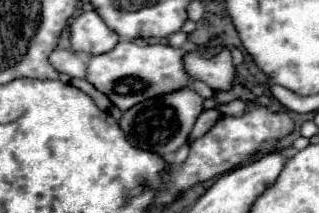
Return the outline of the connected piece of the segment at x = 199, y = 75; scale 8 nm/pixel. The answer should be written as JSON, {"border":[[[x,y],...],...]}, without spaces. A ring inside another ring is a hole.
{"border":[[[196,47],[184,53],[184,71],[192,81],[204,81],[214,91],[230,89],[234,81],[234,65],[230,57],[230,49],[222,47],[214,57],[202,57],[204,47]]]}

